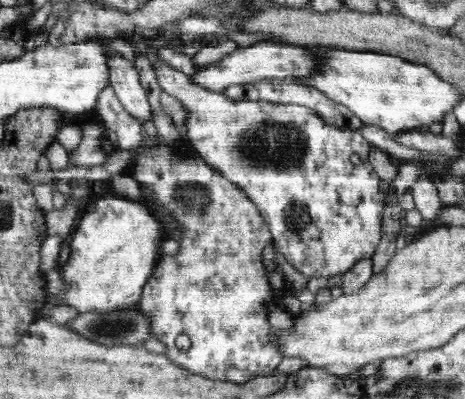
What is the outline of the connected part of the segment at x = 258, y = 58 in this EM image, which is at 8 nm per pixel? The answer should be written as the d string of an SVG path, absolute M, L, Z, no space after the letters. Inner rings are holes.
M258 42L251 47L238 47L222 60L207 67L198 67L191 80L196 85L220 95L232 86L257 84L269 80L289 81L292 78L292 82L305 85L309 78L321 74L320 66L324 66L322 62L324 62L322 55L308 45Z

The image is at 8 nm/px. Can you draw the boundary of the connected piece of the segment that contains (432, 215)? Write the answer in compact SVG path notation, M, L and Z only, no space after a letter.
M426 176L416 180L409 192L413 196L415 208L420 211L421 218L426 224L441 226L437 219L441 218L441 209L444 208L437 193L434 181Z

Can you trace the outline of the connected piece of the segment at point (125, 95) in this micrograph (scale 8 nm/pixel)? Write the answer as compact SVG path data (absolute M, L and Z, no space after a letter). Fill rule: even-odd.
M110 56L108 63L111 70L111 87L124 106L125 112L140 122L154 119L152 106L140 83L136 68L130 67L129 62L117 56Z

